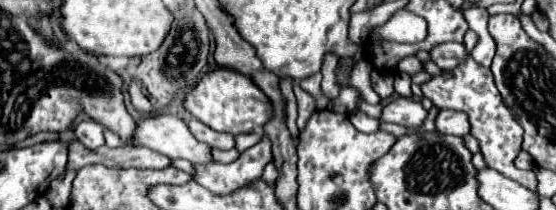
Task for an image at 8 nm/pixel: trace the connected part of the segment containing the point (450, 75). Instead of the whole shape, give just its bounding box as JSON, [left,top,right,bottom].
[422,58,536,190]

